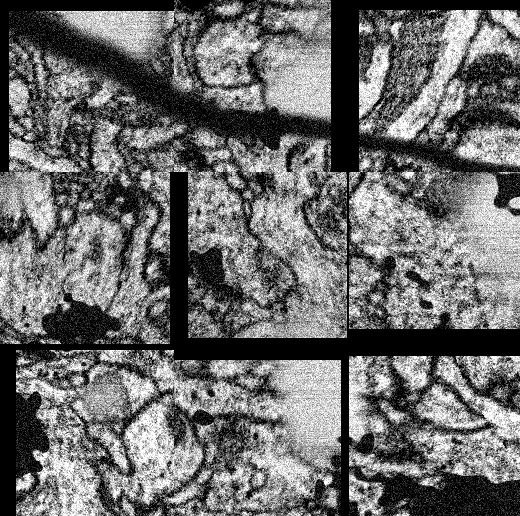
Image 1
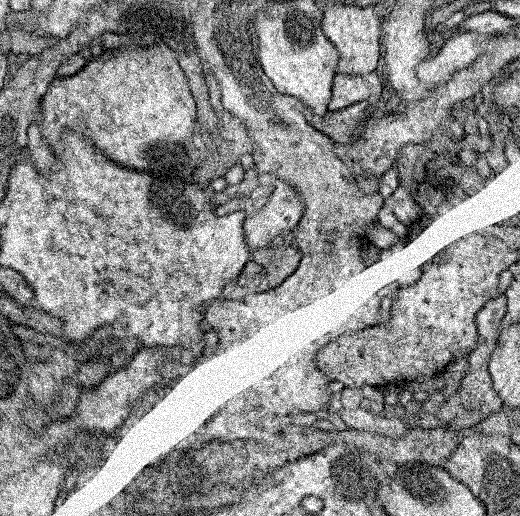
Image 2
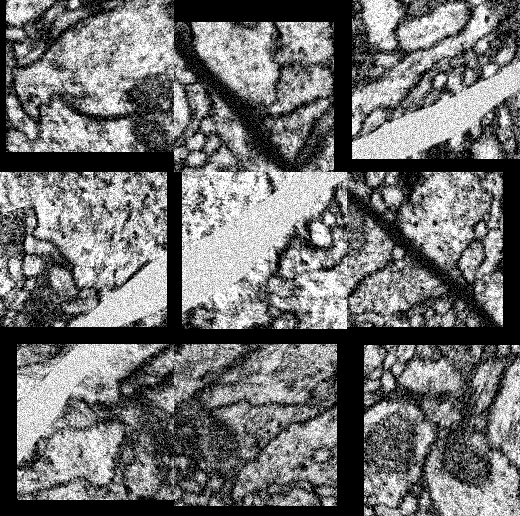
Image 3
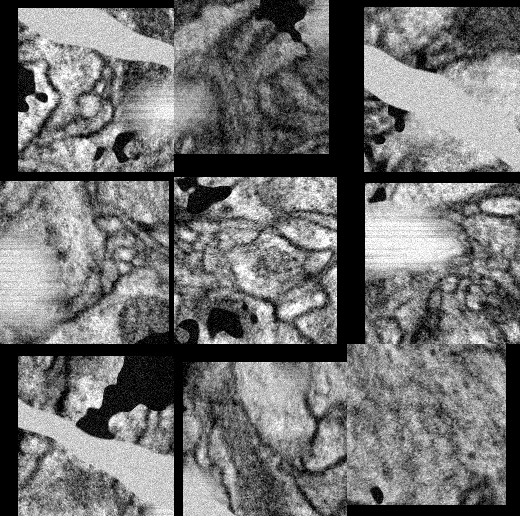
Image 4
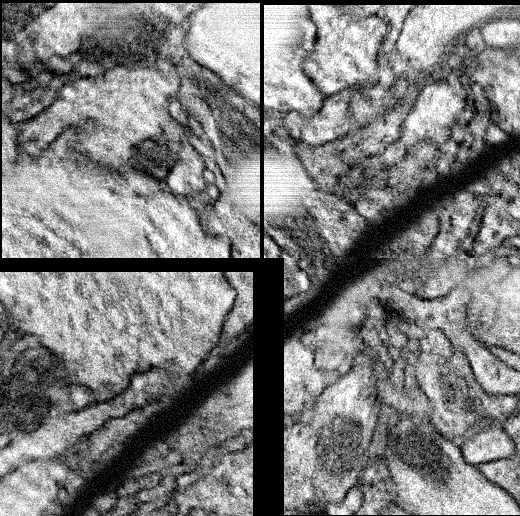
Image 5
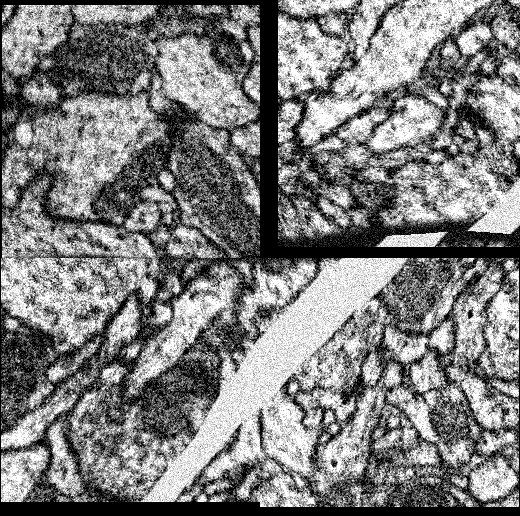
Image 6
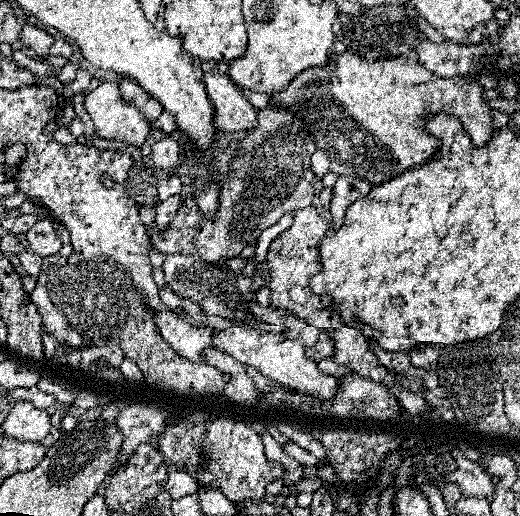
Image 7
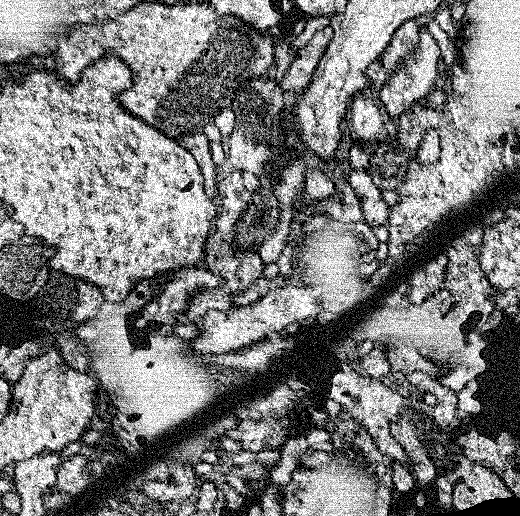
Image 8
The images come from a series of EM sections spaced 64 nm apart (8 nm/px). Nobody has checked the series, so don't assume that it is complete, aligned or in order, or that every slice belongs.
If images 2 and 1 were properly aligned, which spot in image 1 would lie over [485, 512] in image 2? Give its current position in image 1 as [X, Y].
[125, 426]

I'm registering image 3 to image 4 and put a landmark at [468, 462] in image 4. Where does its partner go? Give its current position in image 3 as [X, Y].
[151, 225]

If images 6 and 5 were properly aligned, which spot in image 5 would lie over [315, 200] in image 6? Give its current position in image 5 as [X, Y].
[353, 205]

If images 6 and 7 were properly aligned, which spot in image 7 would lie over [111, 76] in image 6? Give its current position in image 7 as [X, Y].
[379, 50]

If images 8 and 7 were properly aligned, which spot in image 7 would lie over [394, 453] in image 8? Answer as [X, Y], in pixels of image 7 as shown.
[107, 481]

